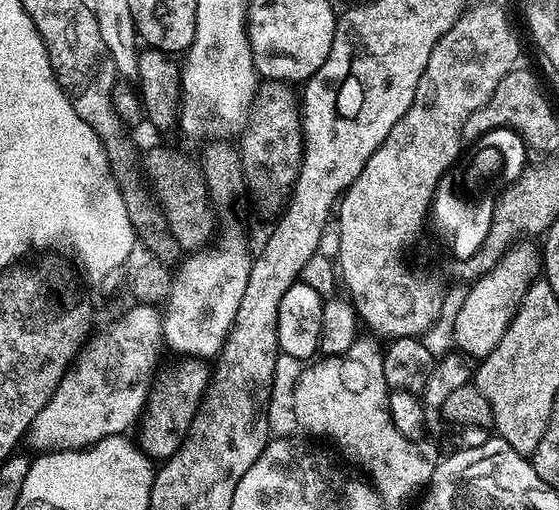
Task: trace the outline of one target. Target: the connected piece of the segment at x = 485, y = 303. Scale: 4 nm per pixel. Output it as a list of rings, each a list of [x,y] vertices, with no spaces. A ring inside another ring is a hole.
[[[516,246],[510,249],[499,260],[489,274],[474,281],[471,288],[463,296],[459,309],[455,312],[455,321],[451,324],[451,336],[464,357],[482,358],[490,354],[501,342],[509,322],[521,306],[521,298],[525,298],[525,290],[529,288],[541,272],[541,256],[531,246]]]

